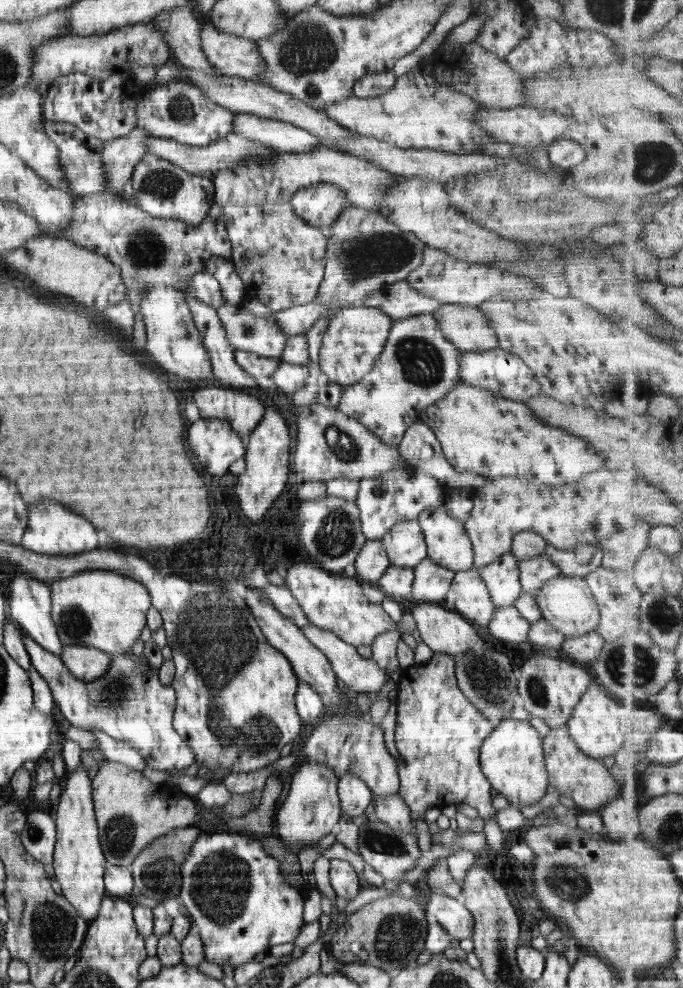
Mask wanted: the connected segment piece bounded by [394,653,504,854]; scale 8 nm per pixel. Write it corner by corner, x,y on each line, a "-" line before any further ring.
434,653
432,659
426,664
415,664
402,669
397,683
397,718
394,732
398,758
398,772
400,788
398,794
416,820
424,815
427,808
443,808
450,804
468,804
478,811
482,817
487,843
496,852
503,854
504,831
494,819
496,810
493,808
493,794
491,784
481,771
479,752
483,740
493,731
490,721
474,706
468,697
460,690
457,683
456,664
453,657
447,654

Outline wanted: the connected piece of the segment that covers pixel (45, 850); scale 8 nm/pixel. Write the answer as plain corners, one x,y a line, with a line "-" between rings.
42,810
28,813
20,838
30,856
42,864
53,864
56,825
50,813

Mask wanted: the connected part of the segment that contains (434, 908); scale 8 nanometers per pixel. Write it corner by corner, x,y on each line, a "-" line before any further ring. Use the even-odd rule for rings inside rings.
434,891
428,898
427,906
427,910
436,916
436,920
453,938
458,940
471,938
474,930
474,917
460,898

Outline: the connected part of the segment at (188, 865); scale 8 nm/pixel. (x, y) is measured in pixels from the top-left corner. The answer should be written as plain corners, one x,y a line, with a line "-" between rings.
202,831
193,847
190,849
187,859
183,862
181,870
182,891
180,891
180,902
186,906
189,918
192,920
192,927
196,928
198,934
201,936
203,947
205,950
205,960
212,964
229,964
233,969
237,966
246,964
248,961
254,960
256,954
268,953
272,946
276,944
290,944
294,943
301,928
305,925
302,919
302,911
304,906
304,894
298,887
293,887
283,875
281,871
281,862
274,857
271,857
266,851
265,846
255,840
254,837
245,833
231,833
231,832
206,832

